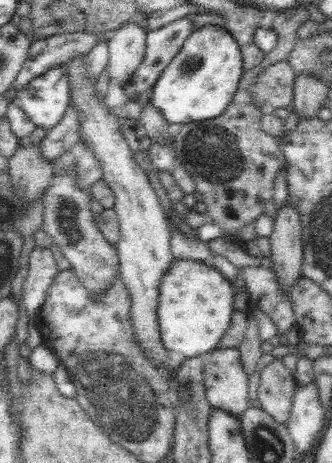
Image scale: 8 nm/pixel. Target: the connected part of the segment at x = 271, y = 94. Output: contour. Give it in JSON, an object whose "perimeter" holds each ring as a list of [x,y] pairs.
{"perimeter":[[[288,60],[279,61],[274,65],[264,65],[264,71],[255,77],[251,85],[253,102],[263,112],[271,112],[277,107],[287,108],[292,105],[293,89],[296,74]]]}

